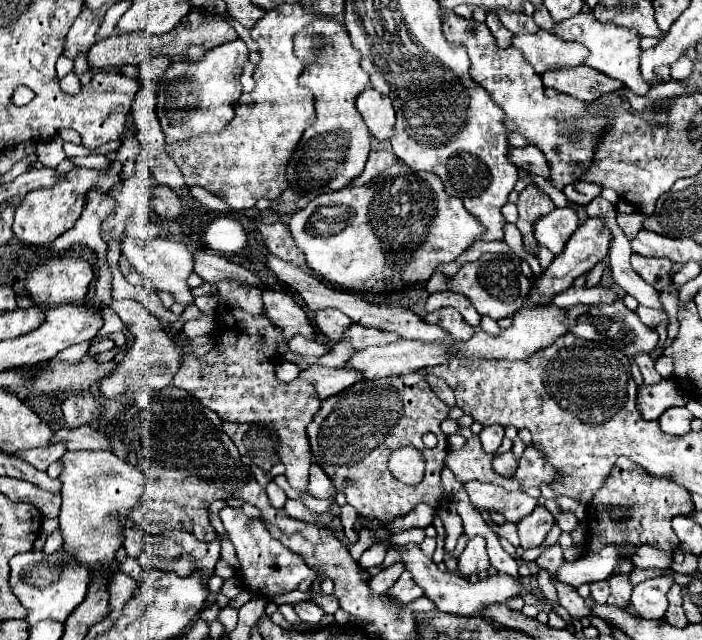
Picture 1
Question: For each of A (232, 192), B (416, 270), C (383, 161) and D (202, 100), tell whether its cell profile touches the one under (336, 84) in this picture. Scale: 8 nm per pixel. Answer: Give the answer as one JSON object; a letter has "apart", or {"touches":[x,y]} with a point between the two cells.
{"A":{"touches":[310,125]},"B":{"touches":[328,192]},"C":{"touches":[362,169]},"D":"apart"}

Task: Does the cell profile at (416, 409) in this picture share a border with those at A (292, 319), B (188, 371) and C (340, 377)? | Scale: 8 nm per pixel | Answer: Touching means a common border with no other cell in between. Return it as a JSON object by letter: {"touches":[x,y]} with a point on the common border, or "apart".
{"A":"apart","B":{"touches":[308,435]},"C":{"touches":[342,390]}}

